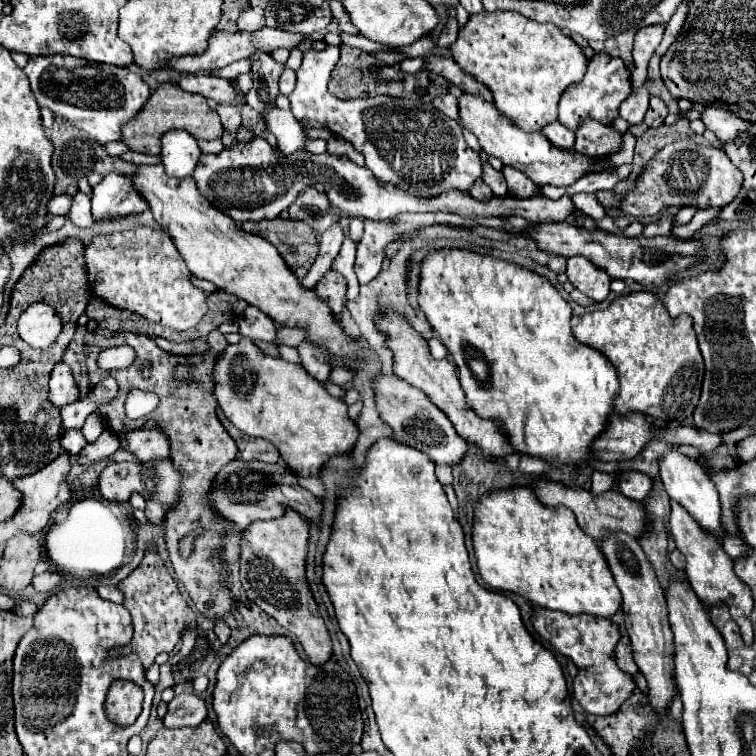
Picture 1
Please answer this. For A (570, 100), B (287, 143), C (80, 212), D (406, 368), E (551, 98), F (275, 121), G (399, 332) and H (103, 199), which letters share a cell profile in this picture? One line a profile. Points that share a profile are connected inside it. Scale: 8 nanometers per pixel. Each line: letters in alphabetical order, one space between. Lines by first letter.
A
B F
C
D G
E
H

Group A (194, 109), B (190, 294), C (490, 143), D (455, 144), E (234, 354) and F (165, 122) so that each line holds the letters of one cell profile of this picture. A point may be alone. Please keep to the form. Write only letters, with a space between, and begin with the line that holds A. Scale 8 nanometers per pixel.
A F
B
C
D
E

